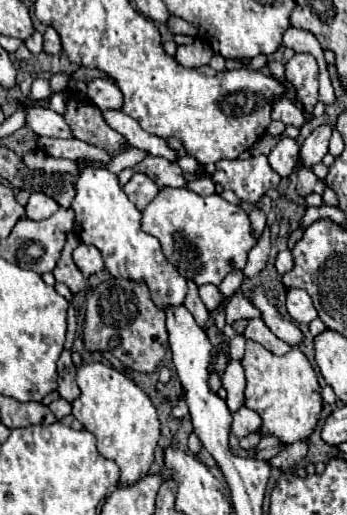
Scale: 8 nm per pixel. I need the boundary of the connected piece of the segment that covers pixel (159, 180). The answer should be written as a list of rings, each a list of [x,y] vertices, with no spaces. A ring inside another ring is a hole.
[[[147,156],[143,162],[133,166],[135,172],[143,172],[149,178],[153,178],[153,182],[159,188],[187,188],[187,180],[183,176],[183,170],[175,164],[169,162],[165,158],[155,158],[155,156]]]

